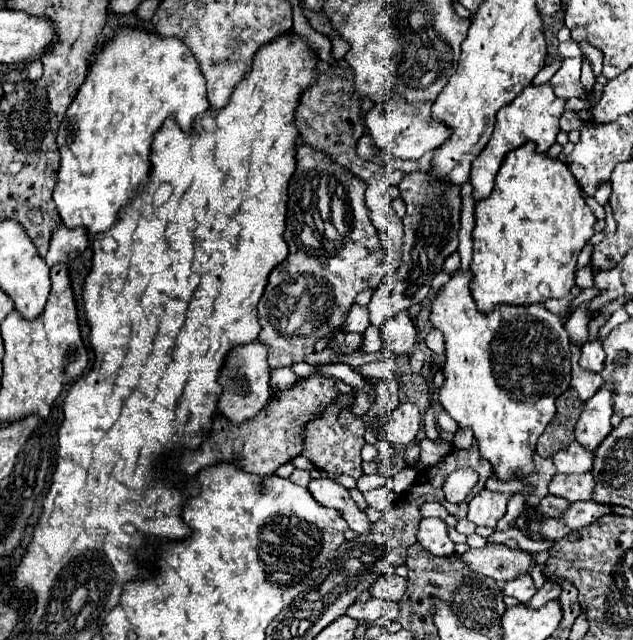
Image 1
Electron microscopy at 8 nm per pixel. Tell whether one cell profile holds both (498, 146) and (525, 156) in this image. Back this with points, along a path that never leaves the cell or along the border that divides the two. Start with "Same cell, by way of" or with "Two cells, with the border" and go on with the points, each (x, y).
Two cells, with the border (476, 203), (486, 200), (486, 197), (491, 195), (497, 172), (509, 152), (520, 148), (528, 141), (533, 141), (537, 152), (547, 153)

